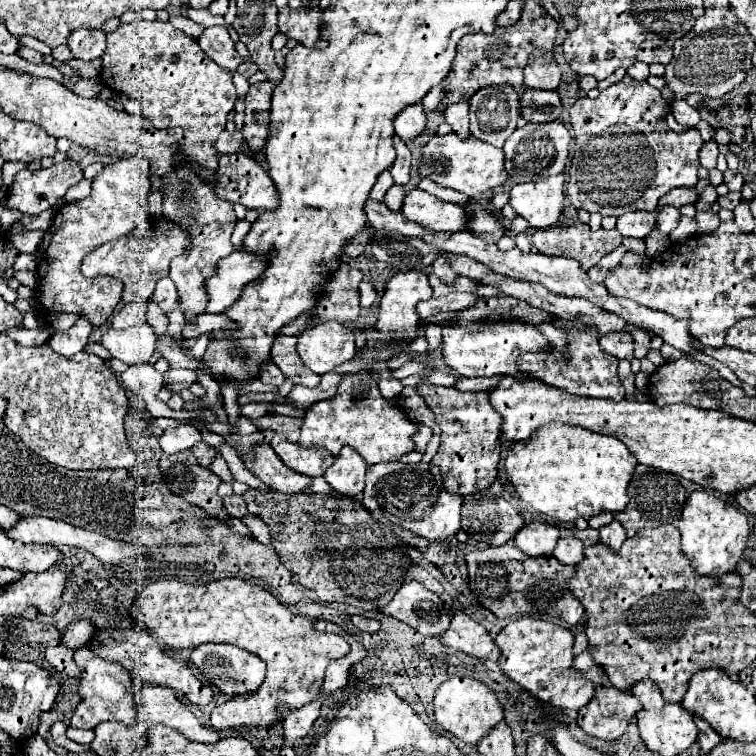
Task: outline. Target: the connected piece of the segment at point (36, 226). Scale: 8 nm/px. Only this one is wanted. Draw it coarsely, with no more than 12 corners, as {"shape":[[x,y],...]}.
{"shape":[[54,212],[22,216],[24,230],[48,230]]}

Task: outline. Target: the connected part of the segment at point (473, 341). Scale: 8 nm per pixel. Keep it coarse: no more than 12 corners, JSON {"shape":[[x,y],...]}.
{"shape":[[536,326],[442,328],[460,376],[520,376],[524,352],[552,344]]}

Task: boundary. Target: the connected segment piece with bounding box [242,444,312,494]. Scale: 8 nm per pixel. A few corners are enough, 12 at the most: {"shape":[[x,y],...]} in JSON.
{"shape":[[268,444],[242,460],[254,476],[282,494],[298,494],[312,480],[284,470]]}

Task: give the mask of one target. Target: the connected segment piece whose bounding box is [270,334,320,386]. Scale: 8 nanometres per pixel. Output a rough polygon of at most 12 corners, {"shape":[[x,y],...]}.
{"shape":[[276,336],[270,360],[294,384],[318,386],[300,362],[296,336]]}

